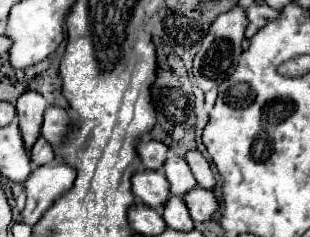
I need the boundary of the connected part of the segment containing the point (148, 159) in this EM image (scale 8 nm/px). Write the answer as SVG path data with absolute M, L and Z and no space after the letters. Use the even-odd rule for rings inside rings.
M139 141L137 145L143 167L149 171L161 171L167 159L167 147L159 141Z

